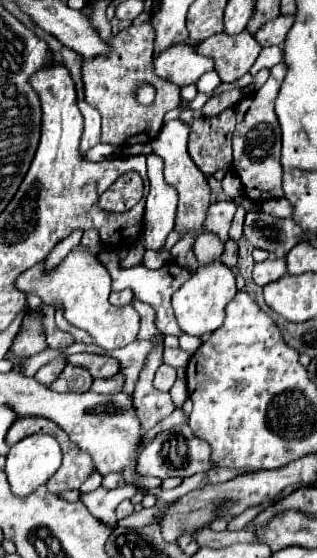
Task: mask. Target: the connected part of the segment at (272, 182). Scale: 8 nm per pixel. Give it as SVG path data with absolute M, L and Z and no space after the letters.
M285 63L275 65L265 85L253 95L249 93L243 101L239 101L239 107L245 107L245 113L243 119L237 119L237 127L233 133L233 169L241 177L241 183L247 191L245 195L257 203L263 203L273 197L283 197L283 187L281 187L283 171L279 163L281 127L275 115L275 99L279 95L279 87L283 83L285 73L287 73Z

